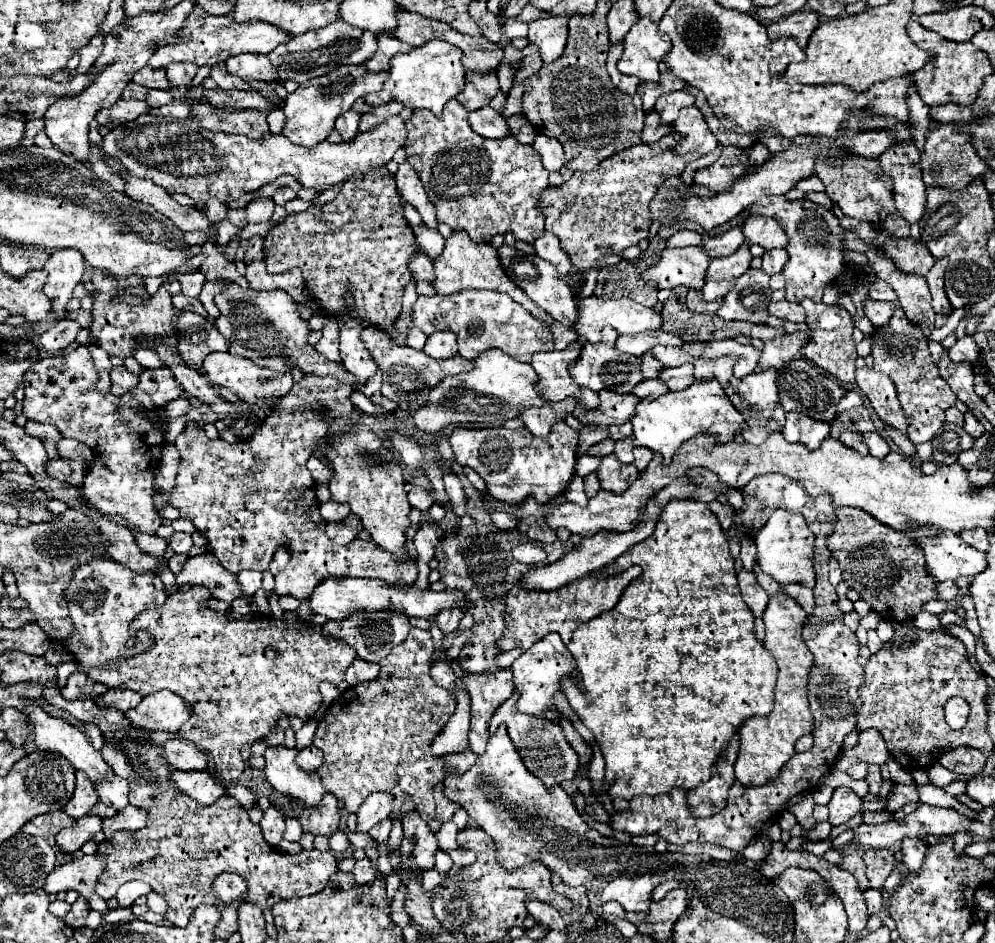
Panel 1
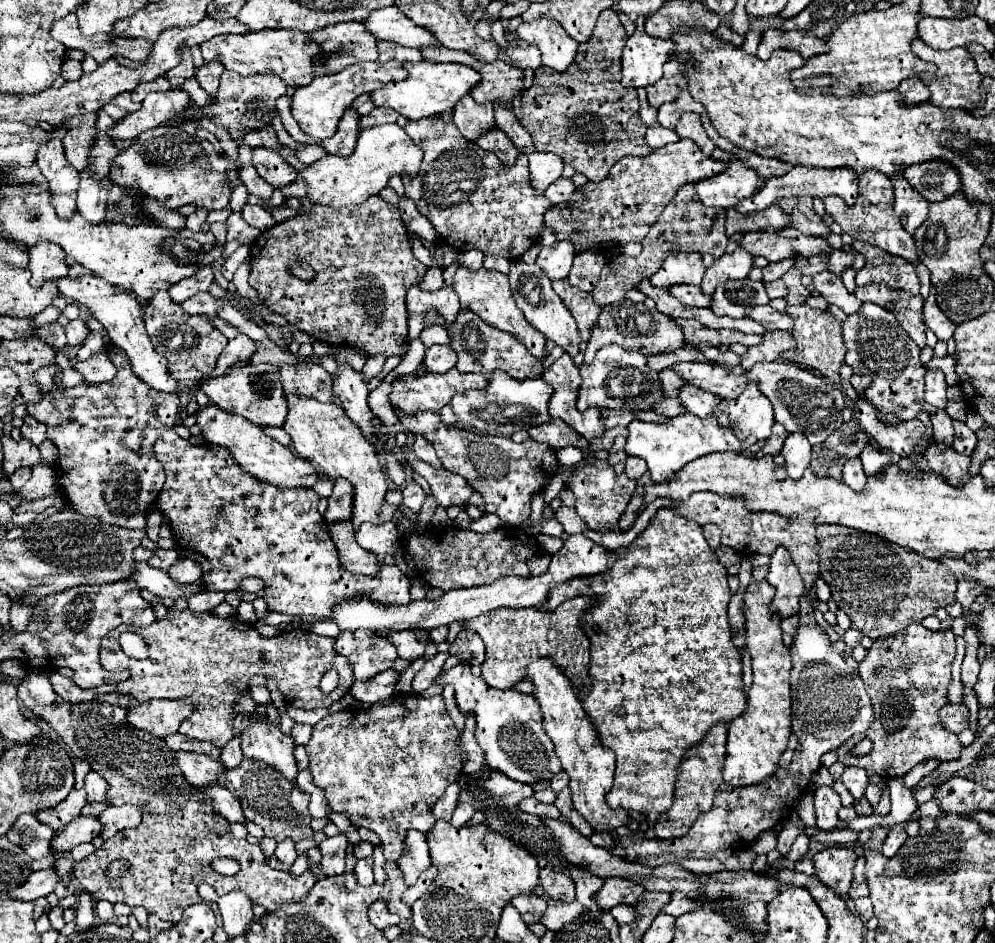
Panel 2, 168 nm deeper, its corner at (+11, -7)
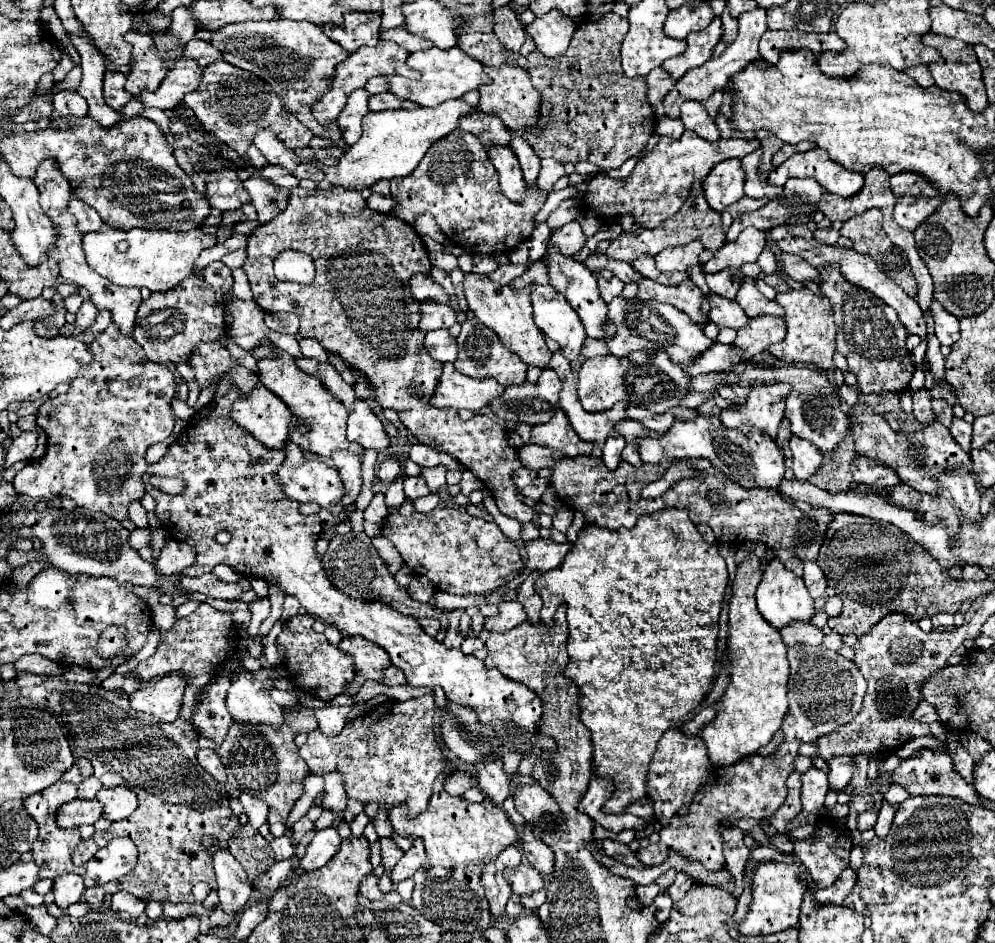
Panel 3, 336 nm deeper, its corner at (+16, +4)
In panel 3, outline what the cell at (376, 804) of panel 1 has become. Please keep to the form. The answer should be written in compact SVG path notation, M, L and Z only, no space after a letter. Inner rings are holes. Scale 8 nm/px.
M328 827L328 829L318 831L314 835L312 843L308 845L304 859L300 861L300 867L306 869L306 871L320 869L322 865L328 863L328 859L332 859L338 853L340 843L342 843L342 840L334 827Z

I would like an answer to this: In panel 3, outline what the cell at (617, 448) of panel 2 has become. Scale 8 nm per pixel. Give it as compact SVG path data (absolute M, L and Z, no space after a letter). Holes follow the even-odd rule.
M612 431L612 433L610 433L610 437L604 441L604 453L602 453L602 459L606 461L608 469L612 469L612 471L614 471L614 469L618 467L624 445L626 445L624 437L622 437L620 433L616 433L616 431Z

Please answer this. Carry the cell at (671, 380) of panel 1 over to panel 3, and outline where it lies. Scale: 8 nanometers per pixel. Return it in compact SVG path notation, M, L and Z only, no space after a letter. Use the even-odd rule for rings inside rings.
M714 393L712 397L708 397L700 407L698 407L698 413L700 415L718 415L724 407L730 407L732 401L728 399L722 399L718 393Z

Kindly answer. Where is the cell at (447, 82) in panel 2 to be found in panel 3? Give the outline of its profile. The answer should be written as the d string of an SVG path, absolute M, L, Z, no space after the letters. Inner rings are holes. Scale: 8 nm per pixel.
M433 46L430 49L412 53L407 59L407 65L418 70L422 75L418 79L406 79L400 75L386 75L388 91L394 93L400 99L410 99L418 103L420 107L436 107L448 99L458 99L464 93L478 89L488 81L488 75L484 73L484 65L472 57L468 57L462 49L450 47L450 49L438 49Z

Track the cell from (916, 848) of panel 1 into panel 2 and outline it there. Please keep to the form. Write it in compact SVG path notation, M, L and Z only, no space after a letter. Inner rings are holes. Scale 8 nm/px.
M895 826L895 828L891 828L891 832L887 834L881 852L883 852L887 858L891 858L891 856L895 856L897 848L901 848L901 844L903 844L905 840L907 840L907 832L905 832L903 828Z

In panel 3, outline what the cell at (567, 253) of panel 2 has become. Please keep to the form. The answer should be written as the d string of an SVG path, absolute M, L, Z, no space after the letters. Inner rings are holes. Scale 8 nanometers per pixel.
M572 221L570 225L564 225L564 227L560 227L558 231L554 231L554 233L550 235L550 243L556 245L562 255L572 257L574 253L578 253L578 251L584 247L586 237L584 237L584 233L582 233L580 223L578 223L578 221Z

